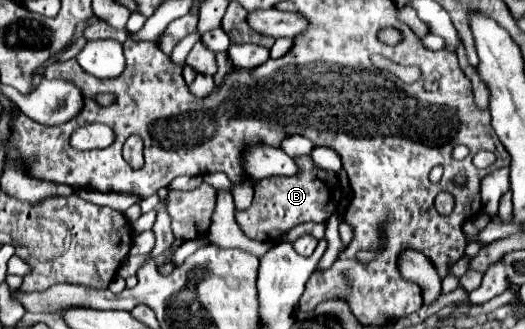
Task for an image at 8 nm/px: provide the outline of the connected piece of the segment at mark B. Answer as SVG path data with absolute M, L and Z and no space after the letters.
M308 156L296 158L296 164L300 168L296 176L267 177L259 181L254 188L252 206L244 212L236 212L236 222L248 238L274 242L296 224L326 222L334 214L342 196L336 174L318 168Z

